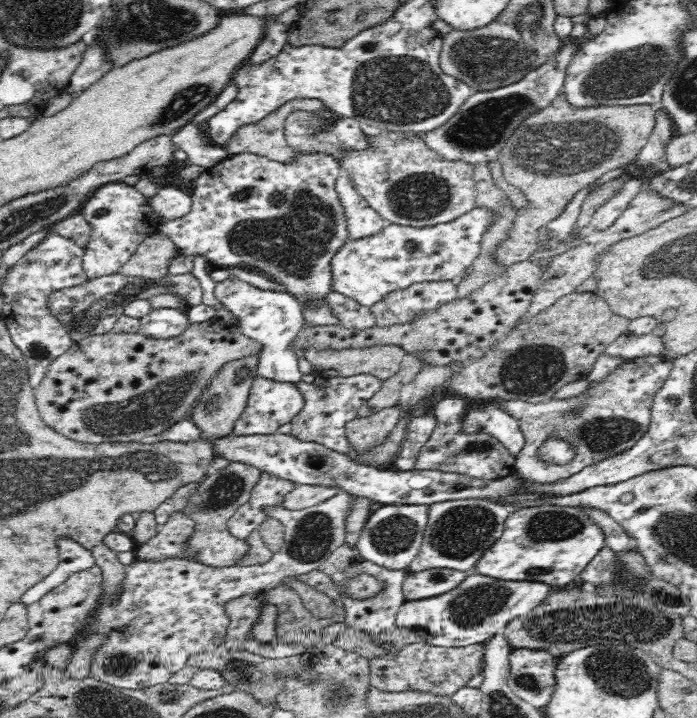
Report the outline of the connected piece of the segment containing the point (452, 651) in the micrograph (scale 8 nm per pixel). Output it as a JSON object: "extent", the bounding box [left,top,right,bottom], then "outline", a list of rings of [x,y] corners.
{"extent":[369,642,484,697],"outline":[[[426,642],[406,644],[396,654],[369,659],[370,684],[384,692],[410,689],[450,697],[466,686],[475,674],[482,672],[484,651],[484,644],[461,647],[432,646]]]}

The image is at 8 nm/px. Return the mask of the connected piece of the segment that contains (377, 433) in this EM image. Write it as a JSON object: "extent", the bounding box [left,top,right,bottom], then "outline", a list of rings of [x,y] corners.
{"extent":[345,407,400,454],"outline":[[[388,407],[367,417],[356,417],[345,425],[346,437],[352,445],[352,454],[366,452],[389,437],[399,423],[400,408]]]}

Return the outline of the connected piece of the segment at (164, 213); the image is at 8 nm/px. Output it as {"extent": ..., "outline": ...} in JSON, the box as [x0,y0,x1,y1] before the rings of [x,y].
{"extent":[148,187,191,220],"outline":[[[162,187],[148,199],[152,210],[164,219],[174,220],[191,211],[191,194],[179,187]]]}

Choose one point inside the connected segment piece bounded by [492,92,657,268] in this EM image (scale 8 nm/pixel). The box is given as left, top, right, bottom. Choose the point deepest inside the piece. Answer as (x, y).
(558, 150)

